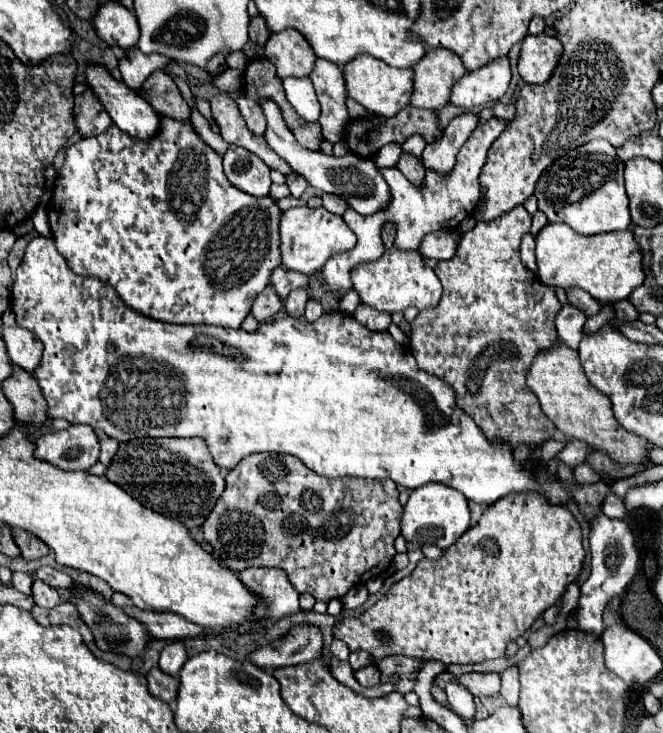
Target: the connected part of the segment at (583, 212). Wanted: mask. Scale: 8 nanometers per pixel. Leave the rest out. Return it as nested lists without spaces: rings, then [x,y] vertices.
[[[593,140],[575,148],[541,174],[535,186],[539,210],[545,212],[549,222],[565,222],[585,236],[627,230],[631,226],[631,216],[623,168],[625,164],[619,160],[617,150],[605,140]]]

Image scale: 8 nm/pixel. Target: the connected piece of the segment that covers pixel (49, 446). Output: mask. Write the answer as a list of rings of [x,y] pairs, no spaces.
[[[69,426],[61,432],[49,432],[37,438],[37,450],[35,456],[41,460],[47,460],[63,470],[89,470],[99,460],[99,438],[93,428],[89,426]]]

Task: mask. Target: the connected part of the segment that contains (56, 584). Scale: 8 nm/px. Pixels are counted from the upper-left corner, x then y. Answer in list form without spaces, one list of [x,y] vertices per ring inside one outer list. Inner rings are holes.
[[[51,566],[39,568],[35,576],[37,576],[39,580],[47,582],[49,586],[53,586],[53,588],[57,588],[57,590],[63,590],[63,592],[65,592],[69,586],[73,586],[73,584],[75,584],[67,574],[63,574],[63,572],[61,572],[61,570],[57,570],[57,568],[51,568]]]

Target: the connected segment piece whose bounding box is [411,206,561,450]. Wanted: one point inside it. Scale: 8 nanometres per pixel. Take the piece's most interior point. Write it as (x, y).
(495, 316)

